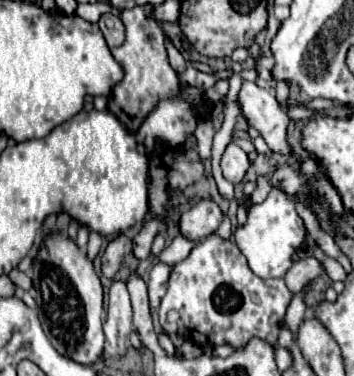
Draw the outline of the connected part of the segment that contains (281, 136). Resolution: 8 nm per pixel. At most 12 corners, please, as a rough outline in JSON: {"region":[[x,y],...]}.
{"region":[[242,81],[240,105],[268,147],[288,153],[290,119],[276,97]]}

